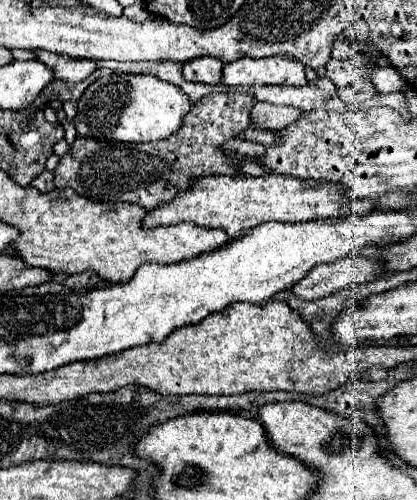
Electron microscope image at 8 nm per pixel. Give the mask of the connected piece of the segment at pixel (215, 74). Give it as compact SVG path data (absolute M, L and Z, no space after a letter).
M195 58L183 64L183 78L201 84L221 84L223 62L217 58Z

